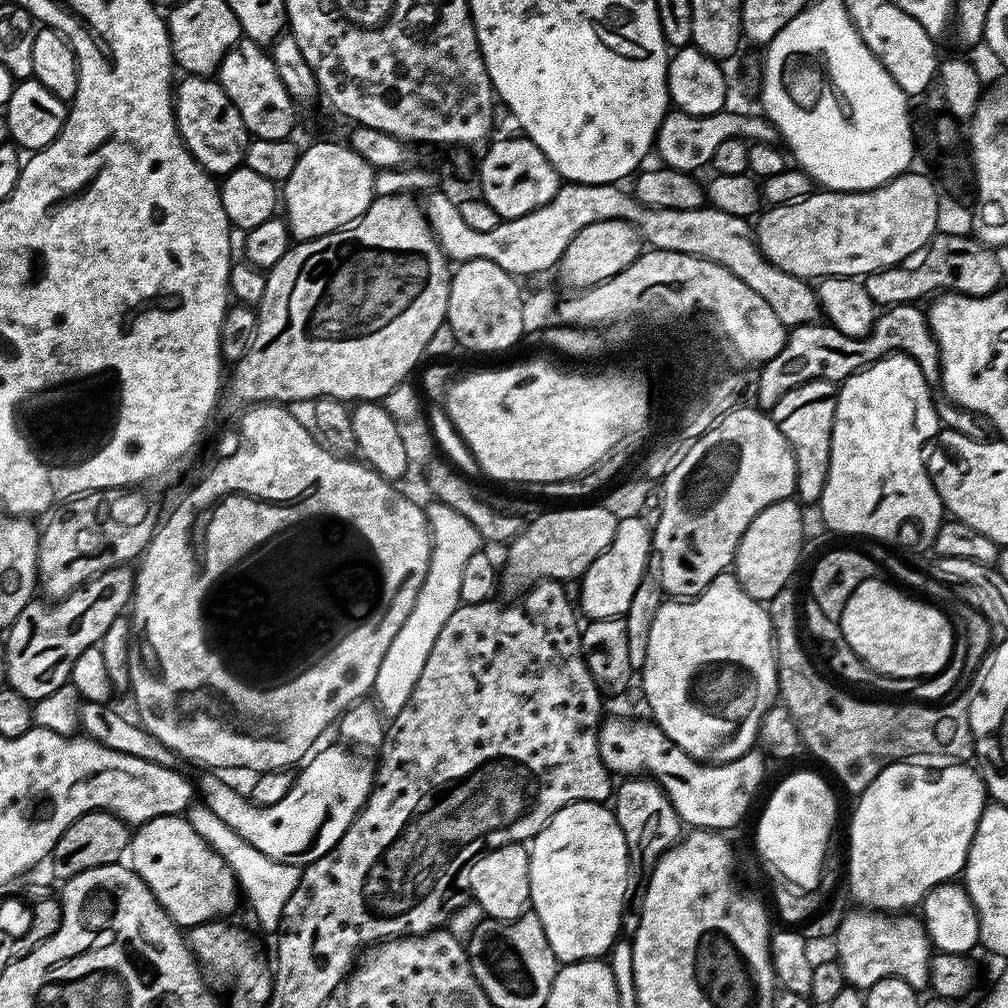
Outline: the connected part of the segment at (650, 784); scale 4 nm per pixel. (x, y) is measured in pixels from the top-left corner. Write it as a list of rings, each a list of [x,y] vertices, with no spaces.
[[[628,778],[624,785],[614,792],[614,811],[618,826],[622,826],[622,834],[628,847],[628,885],[626,898],[622,902],[622,918],[620,922],[640,924],[642,922],[642,902],[644,892],[648,888],[648,880],[652,876],[654,866],[660,855],[668,851],[682,836],[682,823],[675,812],[670,798],[660,788],[656,780],[651,778]]]

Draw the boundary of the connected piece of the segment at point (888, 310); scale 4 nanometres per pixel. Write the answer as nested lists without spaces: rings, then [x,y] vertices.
[[[915,303],[894,304],[885,307],[877,315],[876,323],[867,336],[843,336],[827,322],[800,324],[791,329],[788,341],[759,369],[760,380],[756,383],[754,400],[761,409],[771,410],[790,390],[811,380],[843,382],[848,376],[880,360],[890,352],[906,352],[916,357],[922,374],[930,382],[940,378],[940,351],[936,339],[928,328],[928,318],[923,307]]]

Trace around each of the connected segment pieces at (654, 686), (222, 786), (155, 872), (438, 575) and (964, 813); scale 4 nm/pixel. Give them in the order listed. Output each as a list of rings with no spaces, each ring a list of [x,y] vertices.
[[[729,570],[718,574],[718,578],[714,578],[714,582],[707,584],[697,596],[669,599],[657,610],[653,625],[650,626],[649,645],[646,646],[646,660],[642,671],[644,696],[648,699],[649,710],[652,711],[651,719],[682,751],[702,764],[724,764],[737,759],[740,755],[753,751],[758,726],[762,722],[764,715],[774,707],[778,700],[780,687],[776,677],[777,671],[776,650],[772,638],[772,623],[768,617],[768,609],[761,601],[750,598],[750,594],[746,594],[746,590],[742,590],[735,571]]]
[[[335,742],[322,750],[317,749],[296,772],[290,790],[283,793],[278,802],[268,808],[248,803],[247,797],[235,792],[220,777],[208,772],[198,782],[198,792],[202,802],[210,811],[248,844],[260,850],[268,858],[278,863],[307,866],[341,840],[342,834],[352,825],[354,818],[372,792],[375,784],[375,767],[372,762],[361,760],[361,755]]]
[[[183,815],[150,818],[131,833],[127,855],[132,856],[130,867],[138,873],[142,882],[154,894],[154,898],[168,912],[168,917],[181,929],[191,930],[196,924],[206,924],[217,918],[228,918],[236,908],[238,885],[230,865],[222,860],[209,845],[195,833],[190,822]]]
[[[433,502],[426,508],[426,515],[428,530],[432,534],[432,557],[426,578],[410,618],[406,618],[402,630],[398,630],[394,642],[390,642],[390,650],[386,650],[382,666],[378,666],[378,678],[374,678],[372,683],[375,703],[388,718],[399,714],[402,706],[410,702],[410,694],[422,675],[422,666],[426,666],[426,658],[430,658],[430,650],[434,650],[434,638],[442,634],[442,626],[446,626],[450,614],[454,614],[454,610],[461,605],[460,587],[466,561],[482,548],[478,530],[474,530],[474,526],[470,526],[470,522],[466,522],[458,510],[450,510],[450,506]]]
[[[897,762],[888,764],[877,774],[866,786],[866,790],[859,793],[856,809],[852,812],[852,825],[848,828],[848,892],[857,900],[859,907],[881,914],[900,914],[905,910],[923,901],[924,895],[934,886],[955,881],[963,873],[964,863],[968,857],[968,851],[972,845],[972,839],[978,828],[978,822],[982,818],[986,807],[986,789],[984,777],[980,775],[975,767],[967,768],[964,764],[948,764],[945,768],[923,768],[920,762]]]

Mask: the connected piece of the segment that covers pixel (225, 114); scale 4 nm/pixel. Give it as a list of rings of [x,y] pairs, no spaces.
[[[189,75],[183,79],[174,88],[176,129],[180,131],[182,142],[193,158],[213,177],[229,176],[234,169],[245,163],[244,155],[248,152],[250,133],[242,122],[242,114],[238,114],[238,106],[230,102],[223,86],[215,79]]]

